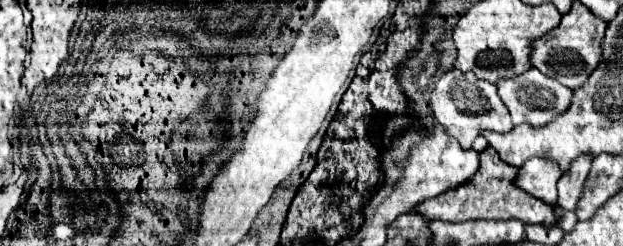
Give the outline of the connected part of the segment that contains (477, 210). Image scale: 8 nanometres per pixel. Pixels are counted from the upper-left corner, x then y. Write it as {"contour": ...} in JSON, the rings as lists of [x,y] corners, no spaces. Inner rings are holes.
{"contour":[[[484,148],[480,154],[480,166],[466,182],[466,186],[458,186],[456,192],[440,194],[438,198],[422,202],[422,206],[414,208],[414,212],[422,214],[426,220],[446,220],[446,222],[464,222],[464,220],[522,220],[524,224],[554,224],[554,206],[548,206],[524,190],[514,186],[514,178],[518,168],[502,162],[492,148]]]}

